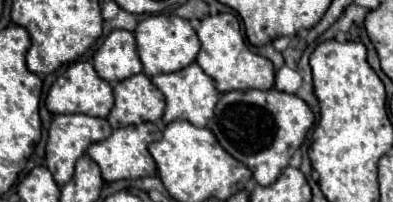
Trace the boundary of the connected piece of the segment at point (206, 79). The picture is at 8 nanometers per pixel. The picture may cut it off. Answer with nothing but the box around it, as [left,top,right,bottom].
[150,64,220,128]

